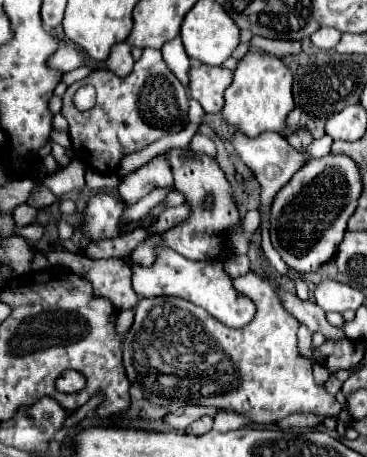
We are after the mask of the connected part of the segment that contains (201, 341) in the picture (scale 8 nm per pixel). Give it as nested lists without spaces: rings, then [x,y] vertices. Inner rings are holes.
[[[255,272],[234,278],[233,285],[239,292],[249,296],[257,308],[257,314],[251,320],[251,324],[239,330],[223,326],[211,314],[181,298],[159,296],[159,298],[139,300],[133,328],[127,332],[127,338],[123,340],[123,364],[131,384],[135,386],[139,384],[143,396],[157,406],[165,406],[165,408],[167,406],[177,408],[187,404],[211,406],[217,410],[235,412],[239,416],[243,414],[243,418],[259,426],[279,424],[279,420],[291,414],[311,412],[323,418],[337,416],[341,412],[341,404],[335,398],[331,398],[323,390],[323,386],[317,386],[313,382],[311,362],[299,358],[297,352],[299,322],[295,320],[295,316],[291,316],[285,310],[277,290],[269,282],[263,282]]]

